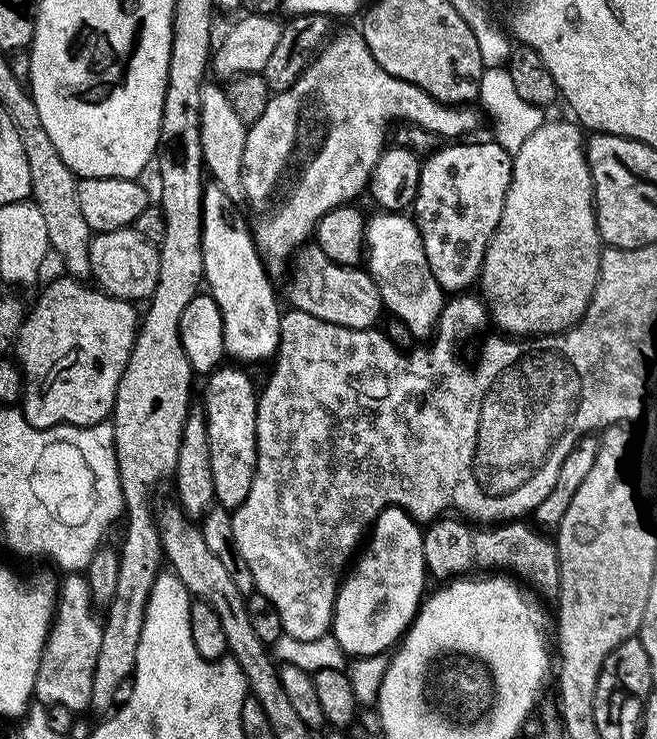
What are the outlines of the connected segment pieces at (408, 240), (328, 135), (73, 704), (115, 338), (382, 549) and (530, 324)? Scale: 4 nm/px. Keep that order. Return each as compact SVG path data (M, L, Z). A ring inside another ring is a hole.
M382 210L375 214L365 223L367 271L379 288L383 307L389 309L395 319L404 321L416 340L429 339L439 324L446 294L430 271L421 232L415 219L405 213Z
M359 30L352 32L340 32L331 37L325 43L324 47L309 60L304 72L296 81L286 90L275 93L271 97L266 110L262 116L254 121L248 129L248 137L246 138L246 150L244 151L244 194L243 199L248 200L248 204L252 207L252 216L250 212L250 227L252 230L252 238L256 242L256 248L260 252L260 256L264 259L264 263L269 273L277 274L289 267L290 261L295 257L301 248L309 243L310 237L316 231L316 223L322 218L322 214L326 214L330 210L347 205L355 198L359 192L363 193L367 189L368 182L372 178L372 171L378 162L378 158L384 153L388 136L388 127L395 120L404 120L405 125L425 128L434 134L438 134L445 141L452 142L457 138L464 138L467 132L472 132L479 126L482 116L475 107L472 106L449 106L438 102L430 94L426 94L418 86L414 86L405 80L394 78L394 74L386 74L386 70L382 70L382 66L378 66L378 62L374 62L374 54L370 54L370 46L366 46L366 42L362 38Z
M68 574L63 577L58 584L58 599L56 602L56 614L52 622L52 631L48 637L48 644L44 648L44 656L40 660L38 666L38 674L36 675L36 691L34 693L35 699L39 701L41 705L47 706L49 704L57 704L58 706L70 706L70 710L77 714L83 713L83 708L87 709L92 703L90 698L90 690L94 686L94 666L98 662L98 646L102 642L102 630L104 629L101 617L95 616L94 605L92 603L92 595L90 594L90 586L88 585L88 577L84 574Z
M76 278L63 279L46 285L36 305L27 309L14 349L24 376L24 423L35 428L59 424L89 428L105 423L112 415L118 382L136 341L135 303L87 288Z
M390 507L376 515L376 522L359 553L360 561L358 556L336 590L330 635L342 646L345 657L387 653L408 631L426 595L423 541L421 525L409 512Z
M545 119L544 124L538 126L538 130L534 130L534 134L530 134L530 138L526 138L526 142L522 142L522 146L514 153L512 177L510 186L506 190L506 202L502 206L502 218L498 218L498 226L486 246L486 254L480 267L478 288L484 291L482 300L487 305L491 323L501 333L511 334L516 338L535 338L545 334L555 334L571 328L573 324L579 324L584 319L584 312L592 300L598 282L602 241L596 225L596 203L592 200L592 175L588 169L586 136L579 123L568 120Z

